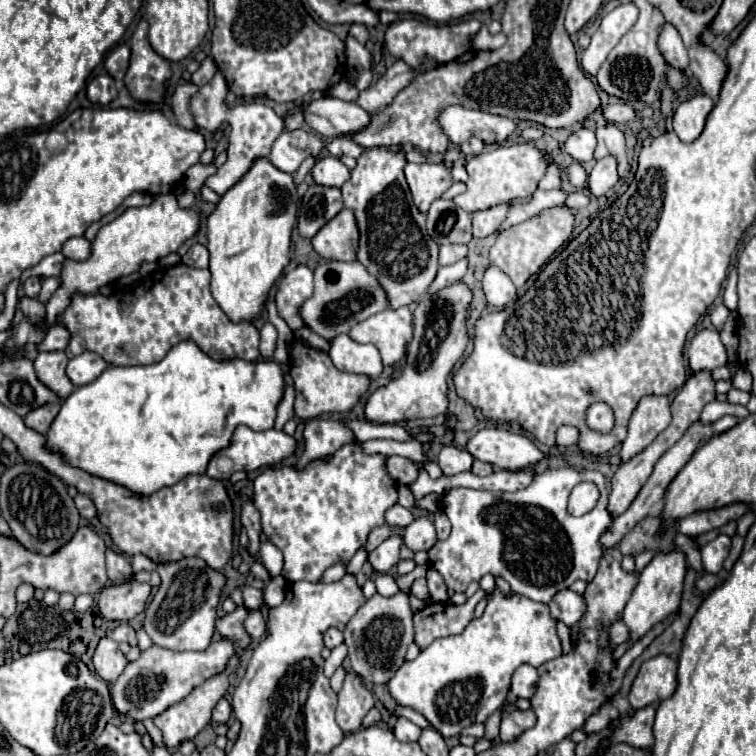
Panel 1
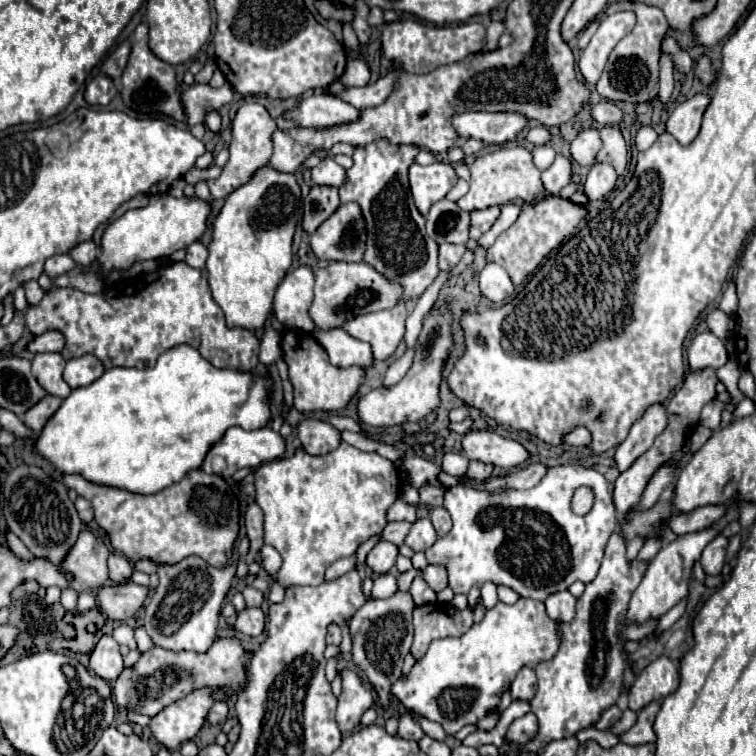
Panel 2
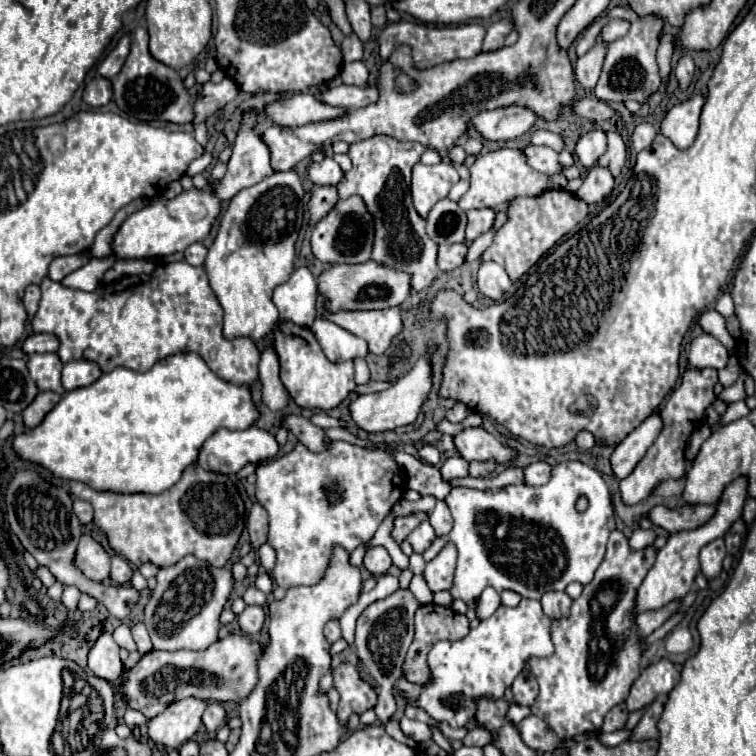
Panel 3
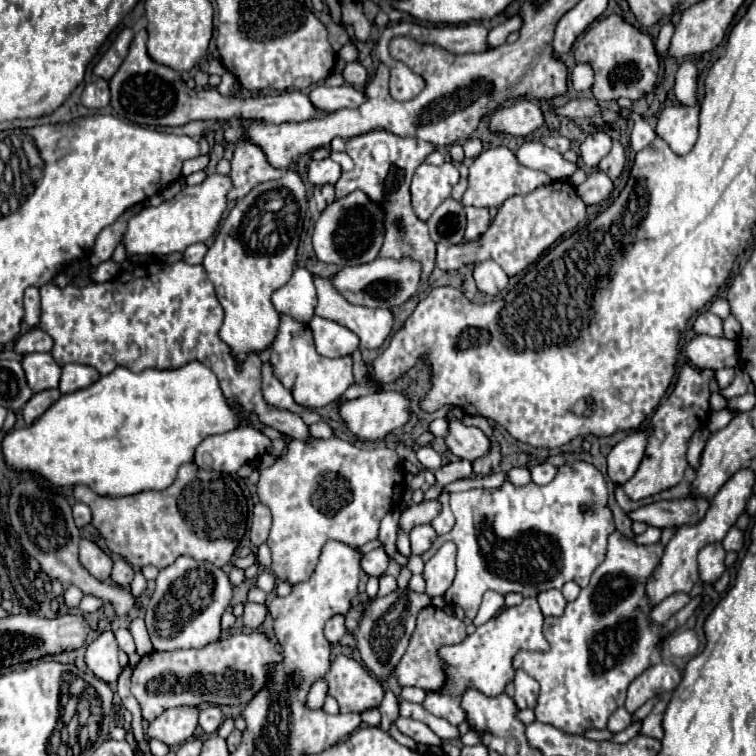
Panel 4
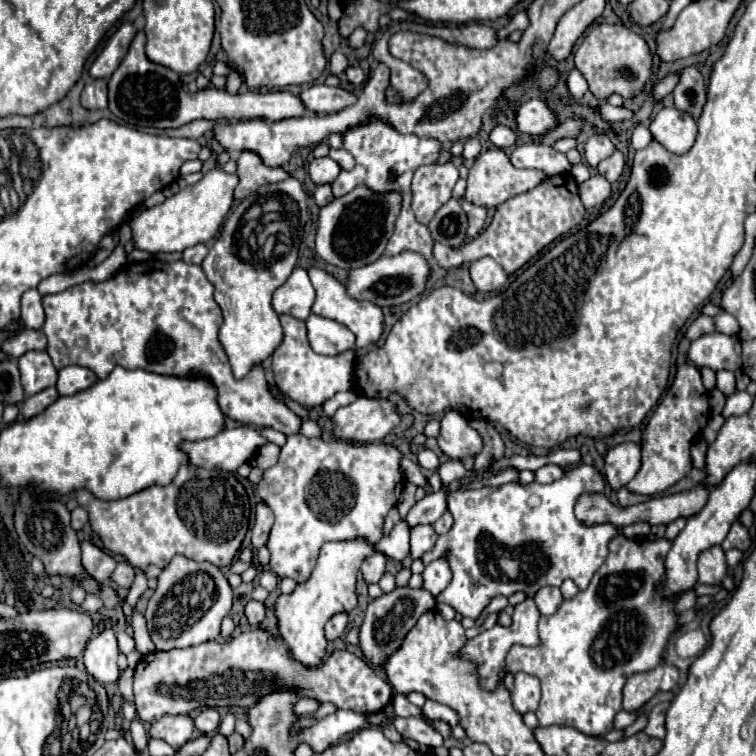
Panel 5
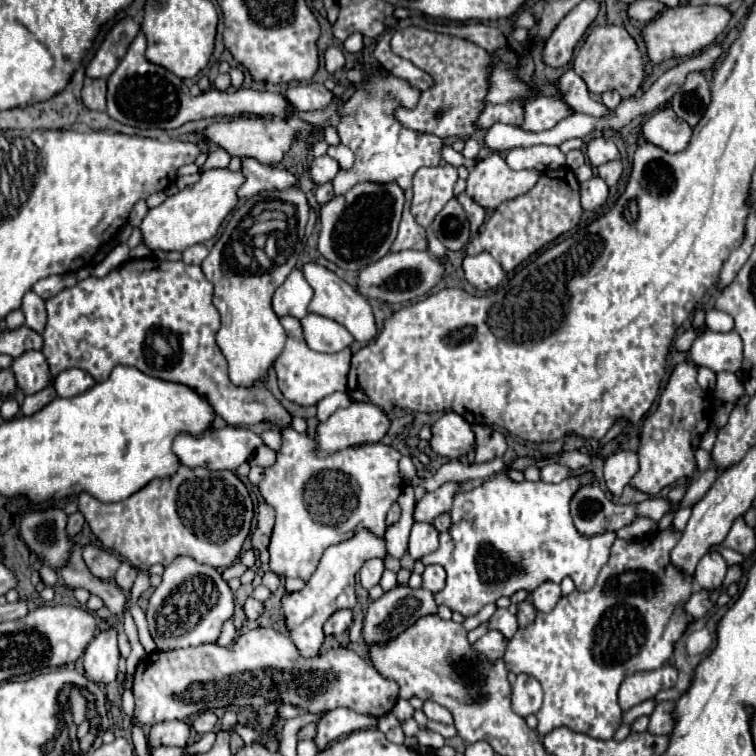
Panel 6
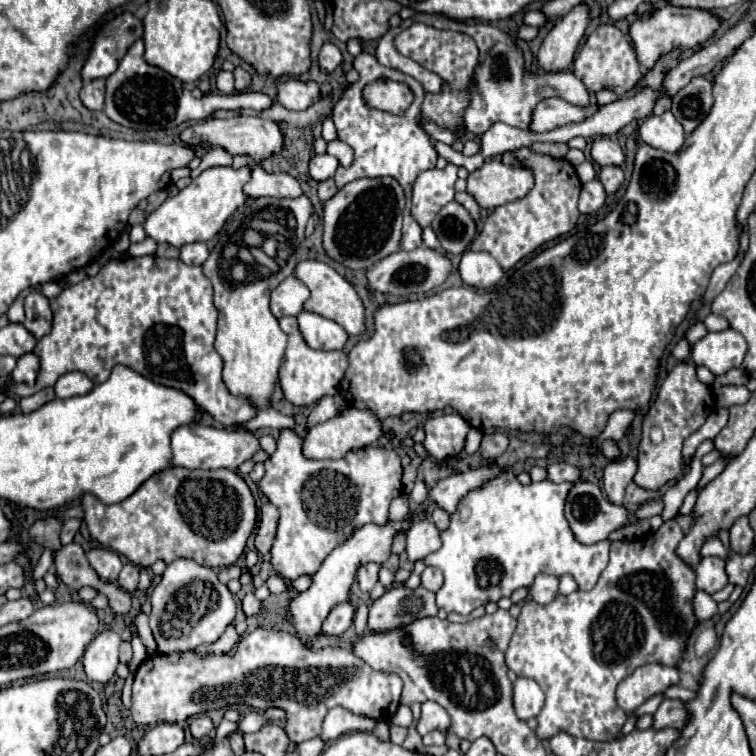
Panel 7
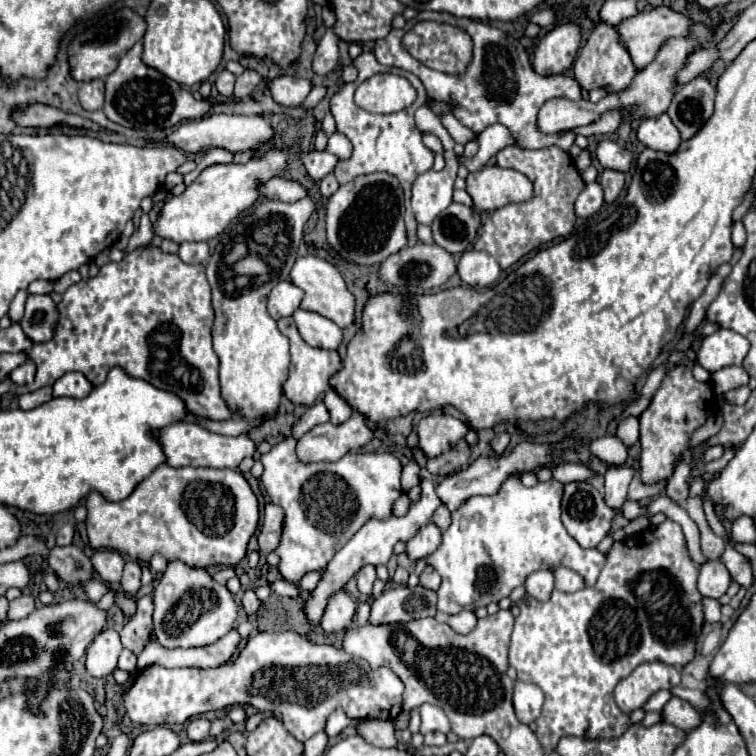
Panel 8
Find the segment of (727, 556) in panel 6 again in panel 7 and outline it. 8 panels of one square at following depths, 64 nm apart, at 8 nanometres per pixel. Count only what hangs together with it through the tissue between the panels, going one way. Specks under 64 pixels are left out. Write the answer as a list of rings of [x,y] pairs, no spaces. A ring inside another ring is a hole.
[[[718,536],[708,538],[708,540],[704,542],[700,554],[702,554],[702,556],[720,556],[720,558],[726,558],[726,556],[728,556],[728,552],[726,552],[726,548],[722,546],[722,542],[720,542]]]

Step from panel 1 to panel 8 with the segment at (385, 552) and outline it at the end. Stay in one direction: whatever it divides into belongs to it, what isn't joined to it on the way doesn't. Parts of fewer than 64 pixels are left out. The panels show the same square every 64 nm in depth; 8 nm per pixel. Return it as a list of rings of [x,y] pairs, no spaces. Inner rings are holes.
[[[364,566],[364,568],[356,574],[356,580],[358,580],[358,590],[360,590],[360,594],[370,596],[370,594],[372,594],[372,584],[374,584],[374,580],[376,580],[376,568],[374,568],[374,566]]]

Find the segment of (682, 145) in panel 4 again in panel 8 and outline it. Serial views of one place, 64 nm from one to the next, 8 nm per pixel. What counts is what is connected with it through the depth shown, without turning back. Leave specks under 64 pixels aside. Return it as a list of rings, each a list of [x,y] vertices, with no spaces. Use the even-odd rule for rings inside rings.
[[[666,114],[640,122],[636,130],[636,138],[644,146],[652,150],[660,150],[660,152],[676,152],[678,144],[682,142],[678,136],[678,130],[674,128],[672,120]]]

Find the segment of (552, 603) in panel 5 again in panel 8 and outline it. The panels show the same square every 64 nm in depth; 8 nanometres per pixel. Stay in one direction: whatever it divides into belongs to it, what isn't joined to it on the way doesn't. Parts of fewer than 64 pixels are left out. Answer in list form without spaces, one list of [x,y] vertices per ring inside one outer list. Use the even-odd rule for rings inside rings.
[[[538,570],[538,572],[532,572],[526,582],[524,582],[524,588],[528,592],[528,596],[536,598],[536,600],[548,600],[550,598],[550,592],[554,590],[554,576],[550,570]]]

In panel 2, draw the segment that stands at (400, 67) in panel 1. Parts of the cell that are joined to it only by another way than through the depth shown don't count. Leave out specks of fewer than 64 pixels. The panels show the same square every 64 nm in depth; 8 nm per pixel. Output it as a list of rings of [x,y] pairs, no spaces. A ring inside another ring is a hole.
[[[388,72],[382,78],[378,78],[378,82],[374,82],[374,84],[368,84],[362,88],[344,88],[342,92],[336,94],[336,98],[352,104],[358,110],[378,106],[390,96],[390,92],[394,88],[394,80],[396,80],[396,72]]]

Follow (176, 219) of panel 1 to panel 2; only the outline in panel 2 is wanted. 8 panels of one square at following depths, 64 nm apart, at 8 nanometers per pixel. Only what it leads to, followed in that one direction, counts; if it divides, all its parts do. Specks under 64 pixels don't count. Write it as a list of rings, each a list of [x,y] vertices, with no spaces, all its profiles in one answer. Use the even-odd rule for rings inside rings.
[[[168,194],[152,196],[150,204],[144,208],[128,210],[122,218],[108,224],[98,260],[102,262],[104,276],[112,270],[124,270],[130,268],[136,260],[156,260],[170,256],[176,250],[188,248],[192,242],[200,240],[200,236],[206,232],[206,220],[212,212],[212,204],[202,198],[174,198]]]

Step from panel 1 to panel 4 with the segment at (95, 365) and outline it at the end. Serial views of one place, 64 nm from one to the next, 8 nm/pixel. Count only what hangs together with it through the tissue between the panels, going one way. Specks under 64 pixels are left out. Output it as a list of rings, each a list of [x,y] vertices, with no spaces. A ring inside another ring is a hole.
[[[66,364],[62,368],[62,376],[60,376],[60,386],[58,390],[62,394],[70,394],[82,388],[88,388],[90,384],[94,384],[100,378],[98,370],[86,366],[86,364]]]

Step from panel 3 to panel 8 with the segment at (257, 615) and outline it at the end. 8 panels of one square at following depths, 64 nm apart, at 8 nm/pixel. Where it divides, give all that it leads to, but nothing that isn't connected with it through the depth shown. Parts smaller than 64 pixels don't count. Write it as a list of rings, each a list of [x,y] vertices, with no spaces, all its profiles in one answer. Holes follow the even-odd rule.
[[[246,590],[246,592],[244,592],[244,598],[242,598],[242,604],[244,604],[244,610],[246,610],[248,614],[254,614],[254,612],[258,610],[258,606],[260,606],[260,600],[258,600],[258,596],[254,594],[254,590]]]

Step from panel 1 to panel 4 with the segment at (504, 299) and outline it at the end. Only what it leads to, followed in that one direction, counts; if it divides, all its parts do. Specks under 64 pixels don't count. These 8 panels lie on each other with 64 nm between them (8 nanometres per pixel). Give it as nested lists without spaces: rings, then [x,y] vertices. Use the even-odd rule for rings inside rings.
[[[484,260],[474,264],[474,280],[480,292],[496,296],[506,288],[508,274],[494,260]]]

